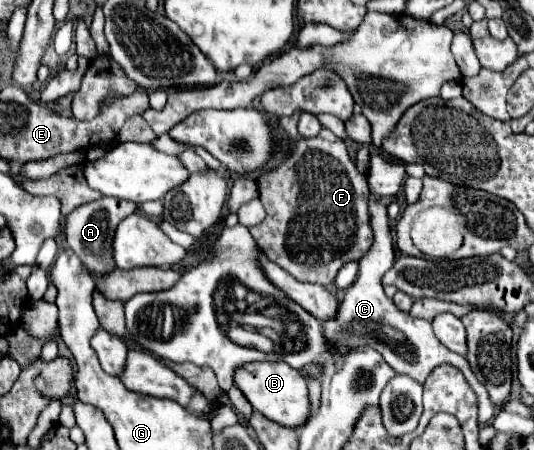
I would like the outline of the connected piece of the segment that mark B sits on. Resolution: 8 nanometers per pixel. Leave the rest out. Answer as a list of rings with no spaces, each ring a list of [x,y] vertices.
[[[261,361],[261,363],[245,363],[233,375],[235,385],[247,397],[255,411],[263,413],[267,419],[285,425],[285,427],[299,427],[309,417],[309,397],[307,397],[307,381],[301,373],[289,367],[283,361]]]

